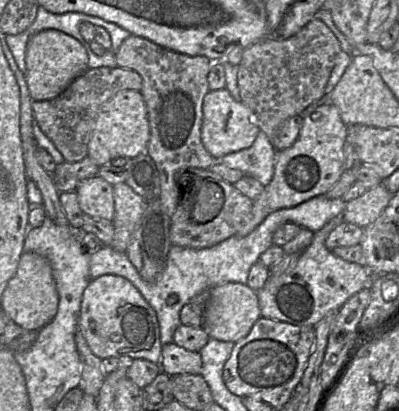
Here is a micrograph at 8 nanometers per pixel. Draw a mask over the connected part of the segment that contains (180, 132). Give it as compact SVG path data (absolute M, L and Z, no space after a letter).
M130 35L115 52L118 67L127 68L137 72L142 78L141 94L147 107L150 127L150 138L146 152L155 162L160 176L159 200L166 213L171 217L178 204L177 178L181 176L177 172L187 172L189 168L209 169L215 159L207 152L201 141L201 127L203 119L203 98L210 90L207 76L212 61L206 56L189 56L167 48L164 48L146 38Z

